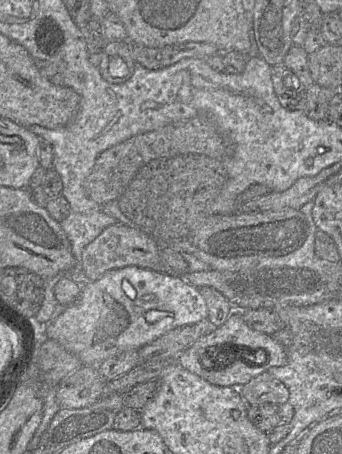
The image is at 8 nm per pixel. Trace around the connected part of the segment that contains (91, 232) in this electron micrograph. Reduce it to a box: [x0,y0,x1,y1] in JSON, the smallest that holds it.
[59,211,119,278]

